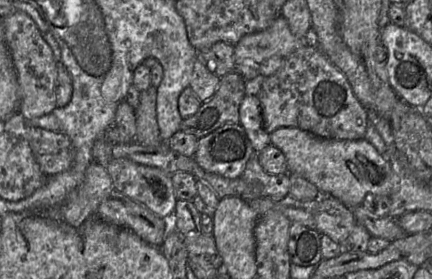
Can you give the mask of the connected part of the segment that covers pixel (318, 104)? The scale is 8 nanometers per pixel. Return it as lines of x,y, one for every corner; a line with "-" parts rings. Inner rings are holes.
315,44
305,45
302,48
285,57
282,66
274,74
265,77
261,89
259,93
256,94
256,96
258,97
261,106
263,127
269,134
281,127
292,127
310,132
318,137
323,138
358,140
364,138
366,128
370,123
370,112
355,97
346,76
326,58
326,56
318,49
318,47

